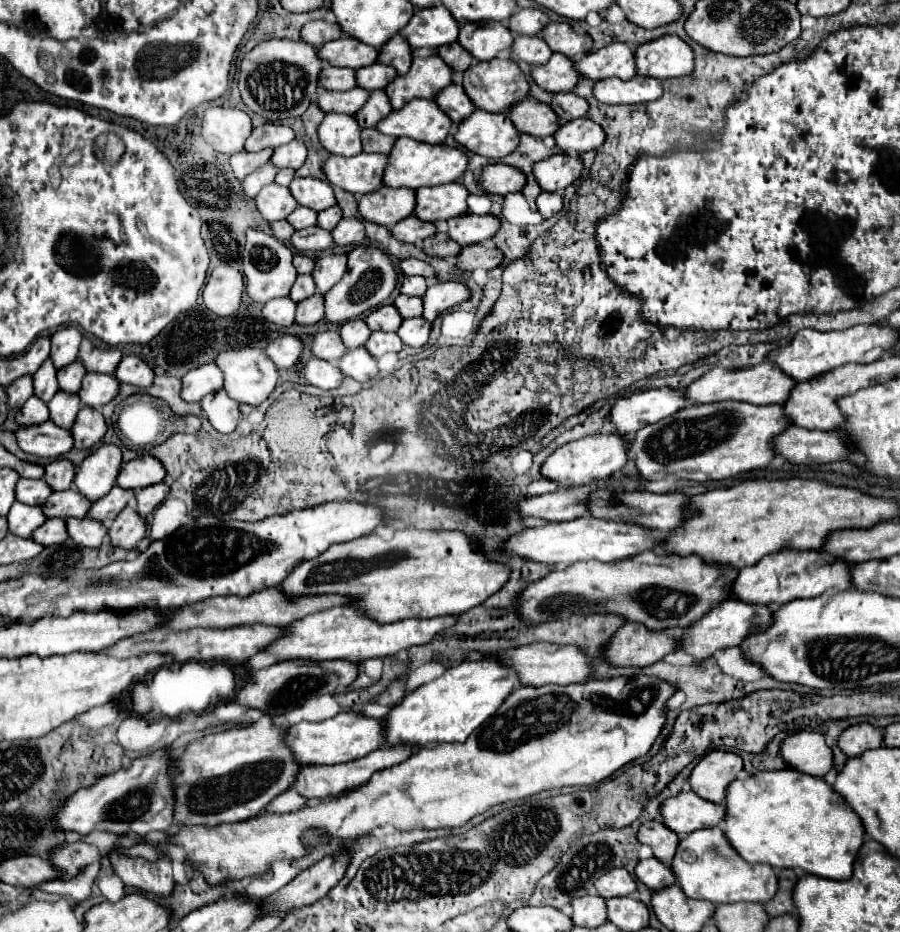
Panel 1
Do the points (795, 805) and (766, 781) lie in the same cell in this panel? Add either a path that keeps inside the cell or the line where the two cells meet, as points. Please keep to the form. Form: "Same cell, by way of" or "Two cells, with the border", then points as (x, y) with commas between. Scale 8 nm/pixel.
Same cell, by way of (794, 801)

